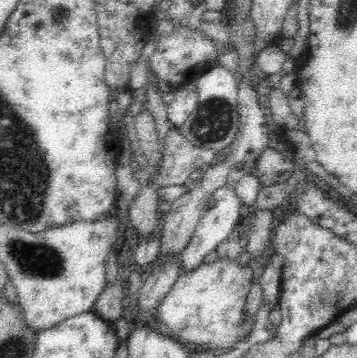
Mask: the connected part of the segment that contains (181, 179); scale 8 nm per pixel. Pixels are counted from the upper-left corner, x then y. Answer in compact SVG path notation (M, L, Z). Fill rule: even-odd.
M171 128L167 138L165 138L165 144L162 149L162 162L159 176L157 177L155 186L166 187L171 185L183 185L190 184L191 179L189 176L194 171L200 169L203 165L210 165L217 160L217 152L211 150L211 148L205 148L201 146L195 146L189 142L179 130Z

